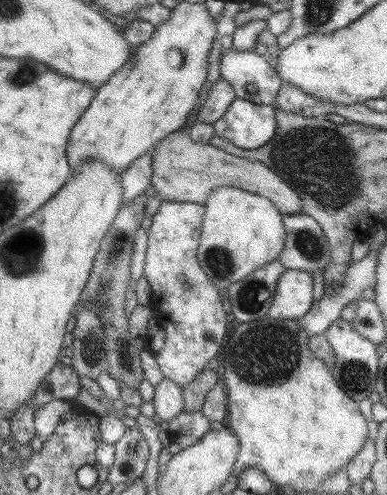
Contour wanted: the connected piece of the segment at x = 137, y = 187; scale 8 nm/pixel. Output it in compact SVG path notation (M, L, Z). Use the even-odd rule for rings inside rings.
M145 152L120 173L122 205L144 194L145 188L150 185L150 175L151 158L149 152Z

